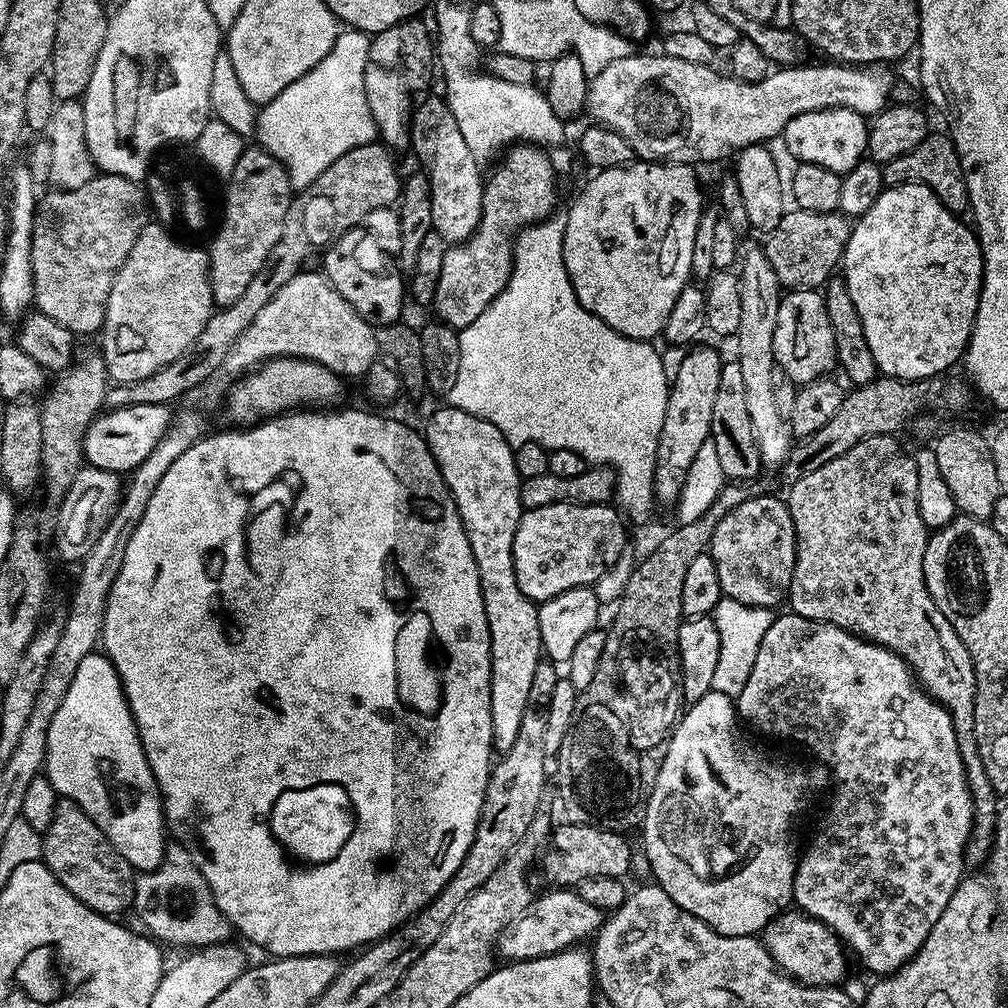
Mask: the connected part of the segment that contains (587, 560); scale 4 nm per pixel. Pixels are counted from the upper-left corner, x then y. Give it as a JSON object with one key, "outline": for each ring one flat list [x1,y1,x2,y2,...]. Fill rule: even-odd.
{"outline":[[611,503,555,504,521,511,518,530,514,534,514,570,518,590,522,590,526,598,543,602,566,590,592,586,626,551,624,524,625,517]]}

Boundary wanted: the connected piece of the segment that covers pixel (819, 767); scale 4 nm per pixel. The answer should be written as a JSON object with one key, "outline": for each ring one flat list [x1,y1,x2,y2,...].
{"outline":[[716,691,708,692,698,703,691,705,681,715,676,728,672,731,668,753,662,762,662,770,658,770,654,790,650,794,650,802,646,806,642,825,642,833,644,832,642,854,648,859,648,871,651,879,659,884,662,890,666,890,666,894,670,894,670,898,674,898,674,902,678,902,678,906,682,906,682,910,694,914,694,918,706,922,706,926,710,926,723,936,756,936,763,933,765,926,793,903,792,887,794,886,794,874,798,859,796,823,799,822,800,815,811,806,812,799,824,787,826,787,825,789,829,787,830,772,819,762,811,762,812,764,803,768,800,764,787,764,784,760,775,760,774,757,767,756,762,749,747,744,740,737,739,727,741,728,741,725,738,723,738,713,733,697]]}

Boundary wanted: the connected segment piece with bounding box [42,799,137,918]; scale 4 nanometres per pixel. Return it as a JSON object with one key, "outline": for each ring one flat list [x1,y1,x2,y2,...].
{"outline":[[61,799,57,803,54,822,42,833,42,839,44,864,78,902,109,918,119,917,119,912,135,905,137,873,73,800]]}

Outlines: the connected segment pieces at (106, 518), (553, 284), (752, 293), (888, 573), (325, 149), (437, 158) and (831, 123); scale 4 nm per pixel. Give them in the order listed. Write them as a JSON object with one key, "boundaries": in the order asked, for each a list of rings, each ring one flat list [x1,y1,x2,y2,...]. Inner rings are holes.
{"boundaries":[[[91,466,80,469,78,478,66,490,66,498,58,509,58,519,54,524,54,545,56,552,64,560,83,561,84,556,98,542,102,530,114,518,114,514,120,505,122,495,122,480,115,472,110,470,98,470]],[[553,214,547,220,540,221,539,224,531,224,517,236,516,246,512,249,510,282,506,282,502,294,498,294,498,298,494,298,494,302,490,302,490,306,486,306,486,310,482,310,482,314,478,314,478,318,474,318,474,322,470,322,470,326,459,329,462,362,458,362,458,378,454,382,454,386,450,386,446,400,451,407,466,410,466,414,474,414,478,418,498,426,498,430,502,430,506,442,510,445,534,442,549,450,553,448,574,450,574,454,582,454,582,458,587,460,589,465,611,468,616,474,614,500,619,511,631,523,633,520,636,524,644,524,651,518,652,508,654,509,656,504,654,470,658,454,658,438,662,434,662,418,666,418,670,372,669,369,668,372,664,369,663,358,652,349,653,345,649,341,626,338,622,334,618,334,618,330,606,326,606,322,602,322,602,318,590,314,590,310,586,310,586,306,582,306,582,302,578,302,578,298,574,294,574,286,566,274,566,266,562,258,565,230,566,215]],[[759,243,743,245,738,257,738,275,742,286,742,314,734,337,734,343,736,343,734,363,742,370,746,389,746,407,750,413,750,424,754,429,754,440,758,442,760,463,765,469,779,469,790,454,794,443,789,417,783,416,778,411,778,402,774,399,774,378,778,374,774,354,774,326,778,326,778,306,782,299,782,286,778,282,778,276,774,274,774,268,770,266,770,258,766,258,764,249]],[[896,436,866,438,846,450,846,454,834,458,834,462,826,462,826,466,791,481,786,503,794,518,796,565,786,600,791,611,802,618,833,624,898,654,908,663,916,683,948,711,954,722,968,789,972,791,972,833,964,858,969,865,980,866,992,849,998,793,990,786,990,778,986,778,986,766,982,766,982,754,978,754,978,742,974,738,974,662,946,614,934,606,930,590,926,590,922,558,926,554,930,529,922,522,922,514,918,514,916,461,900,449,898,441]],[[344,30,330,46,330,54,311,68,298,82,290,82,278,98,259,109,255,139,286,170,293,189,310,186,346,150,371,144,377,139,376,123,366,102,364,71,372,41,369,33]],[[432,96,415,105,410,125,410,152,420,159,423,175,430,182,430,218,432,231,451,246,460,244,478,226,482,218,482,194,485,177,480,176,481,161,470,154,470,149,462,139,462,130,450,114,450,106,444,98]],[[827,108,826,110,814,110,806,114,798,114,784,127,782,141,788,147,788,152,801,164,817,164,826,166,826,170,834,170,841,174,849,172,859,162,865,159,868,150,868,120,859,116,849,108]]]}

